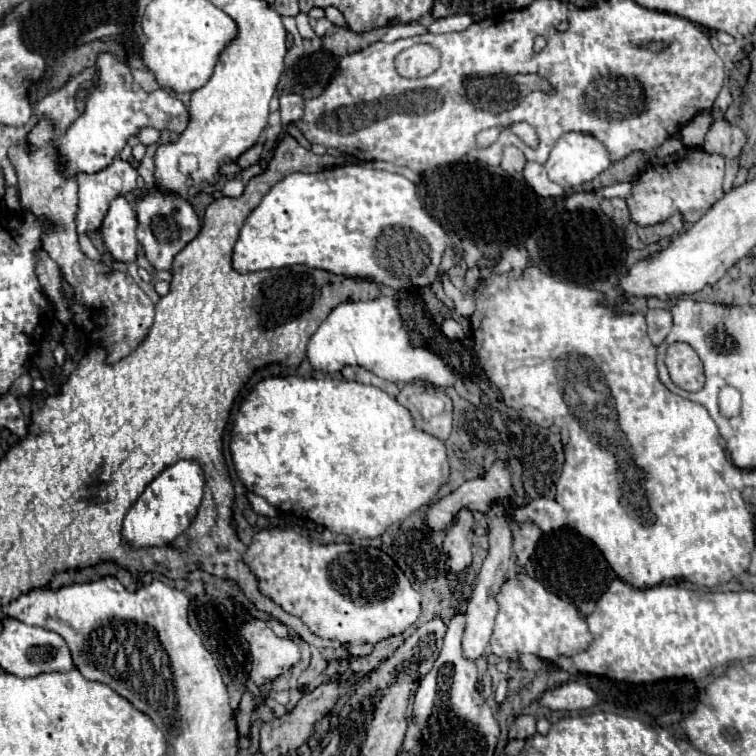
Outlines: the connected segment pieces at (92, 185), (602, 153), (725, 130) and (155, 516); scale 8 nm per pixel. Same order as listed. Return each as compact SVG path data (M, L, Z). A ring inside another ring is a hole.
M118 156L114 158L114 162L110 166L106 166L104 170L100 170L96 174L78 174L78 198L80 198L78 216L76 216L78 232L98 230L104 216L106 216L110 202L118 196L126 196L128 192L132 192L136 188L136 180L138 180L136 168Z
M568 132L562 134L560 140L556 142L556 146L550 152L548 162L544 164L548 176L560 184L564 190L570 190L582 182L592 180L594 176L598 176L600 172L604 172L610 166L610 158L608 158L608 150L606 146L592 134L582 134L582 132Z
M716 120L704 140L706 152L718 152L726 158L726 178L724 178L724 190L728 192L732 188L732 180L736 178L736 172L740 168L740 152L746 144L746 134L740 126L730 124L728 120Z
M180 460L174 466L166 468L156 480L152 480L142 496L134 502L130 512L124 518L122 536L134 548L146 546L166 546L176 536L180 536L196 516L196 510L202 502L204 492L204 476L202 468L196 462Z

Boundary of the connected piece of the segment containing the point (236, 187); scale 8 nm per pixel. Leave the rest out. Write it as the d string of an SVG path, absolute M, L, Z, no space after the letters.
M234 178L234 180L228 180L224 184L224 190L222 190L224 196L230 196L230 198L238 198L242 194L242 180L240 178Z

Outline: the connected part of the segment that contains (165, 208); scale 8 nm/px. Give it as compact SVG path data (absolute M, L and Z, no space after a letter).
M150 188L138 202L136 202L136 218L138 218L138 228L136 228L136 236L138 242L148 258L148 262L156 268L156 270L170 270L174 256L190 242L196 238L198 230L200 230L200 220L196 216L196 212L192 210L190 202L162 192L158 188Z

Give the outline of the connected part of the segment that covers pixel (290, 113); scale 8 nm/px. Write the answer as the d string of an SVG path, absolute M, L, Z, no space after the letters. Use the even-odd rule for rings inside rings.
M282 94L279 104L281 122L296 122L303 116L304 98L298 94Z

